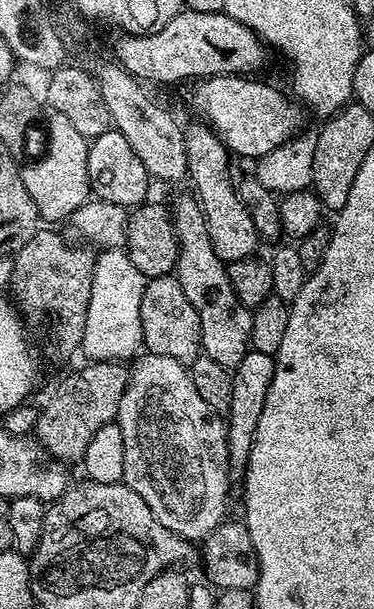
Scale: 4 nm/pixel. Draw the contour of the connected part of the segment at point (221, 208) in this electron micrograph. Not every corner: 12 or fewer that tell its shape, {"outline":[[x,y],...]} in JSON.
{"outline":[[202,121],[185,128],[189,182],[227,264],[260,246],[230,180],[231,152]]}

